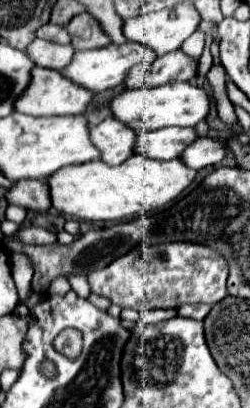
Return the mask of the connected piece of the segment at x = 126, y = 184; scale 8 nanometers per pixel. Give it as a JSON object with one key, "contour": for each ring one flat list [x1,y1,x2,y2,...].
{"contour":[[141,154,129,156,119,166,109,166,101,160,85,162,81,166,65,166,47,178,51,206,65,216,77,220,121,220,137,218,151,210,164,209,173,198,177,198,183,188,191,184,195,170,185,168,179,158,175,160,151,160]]}

